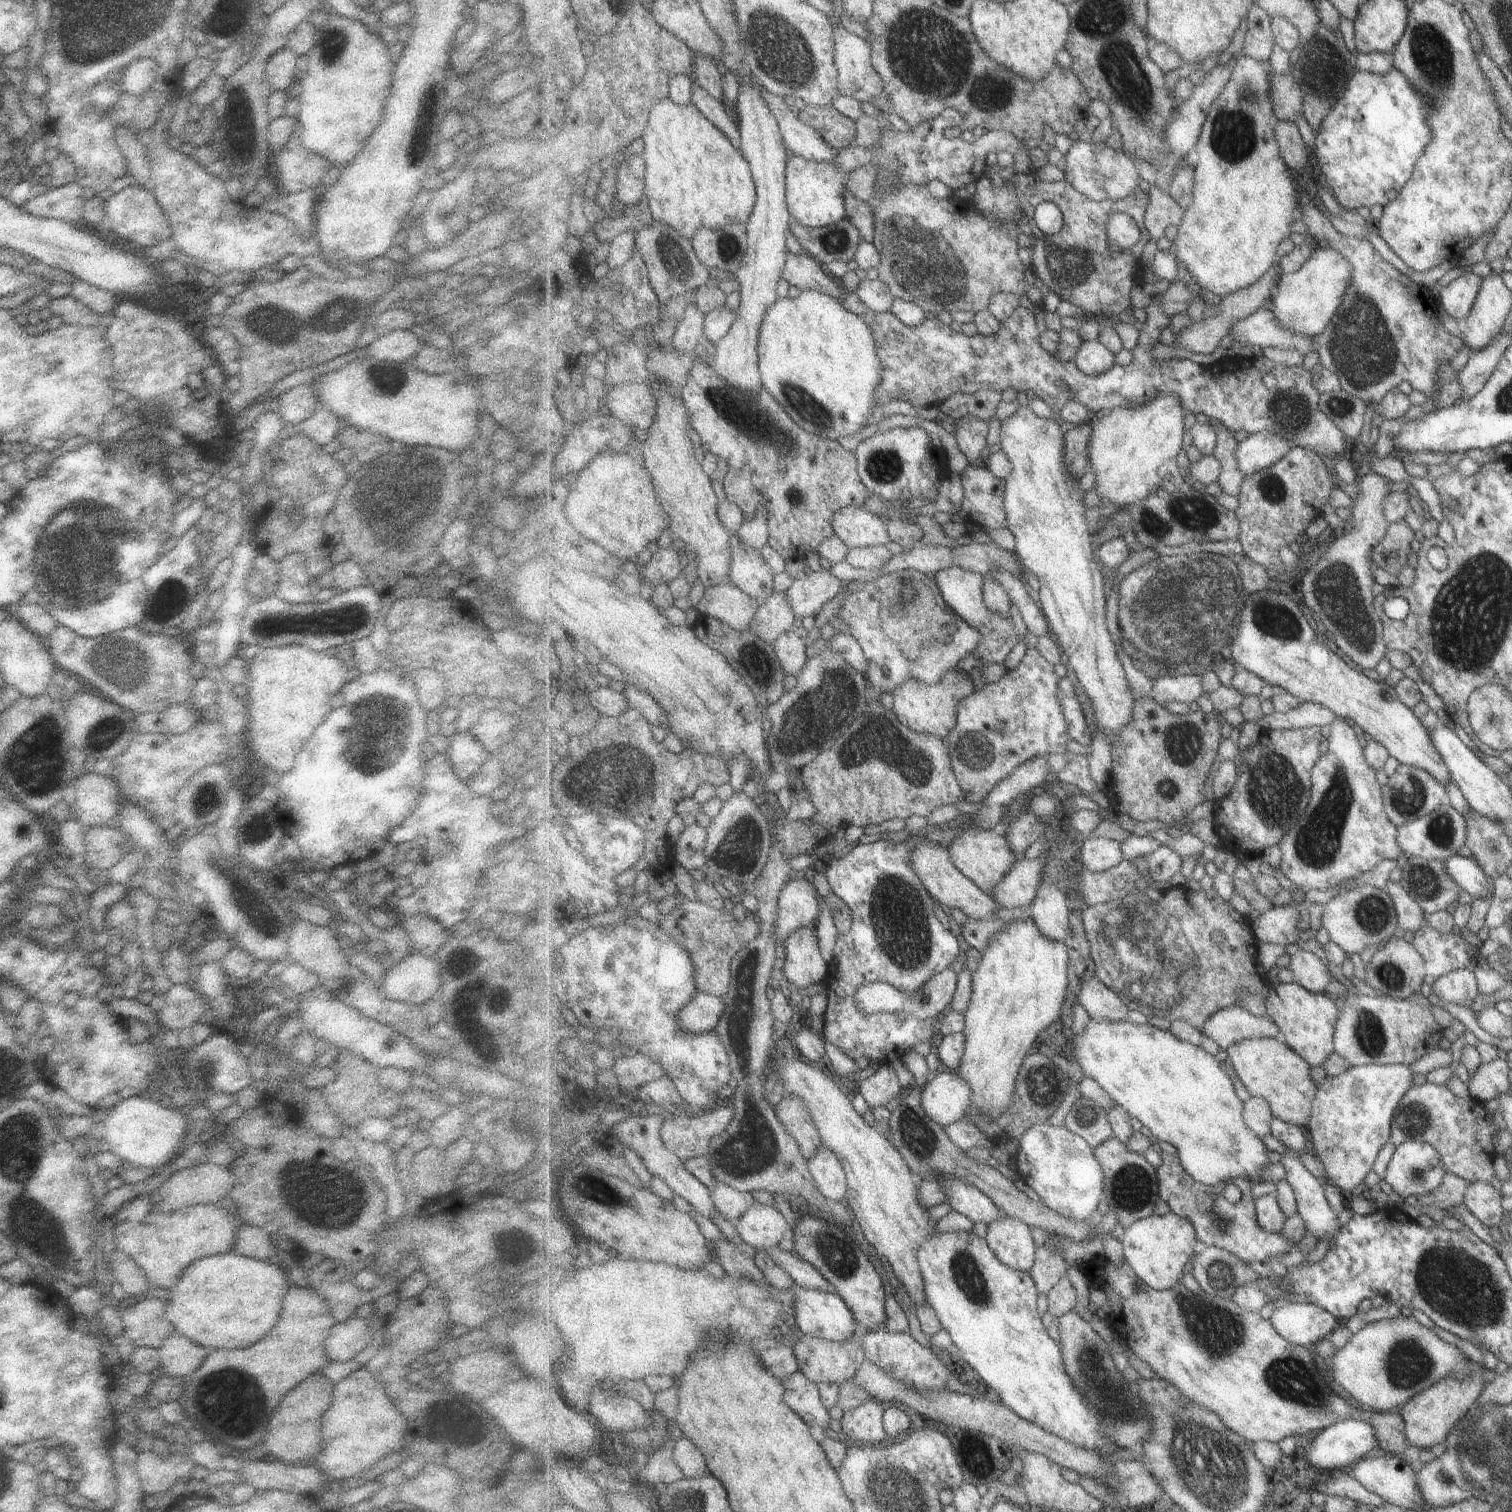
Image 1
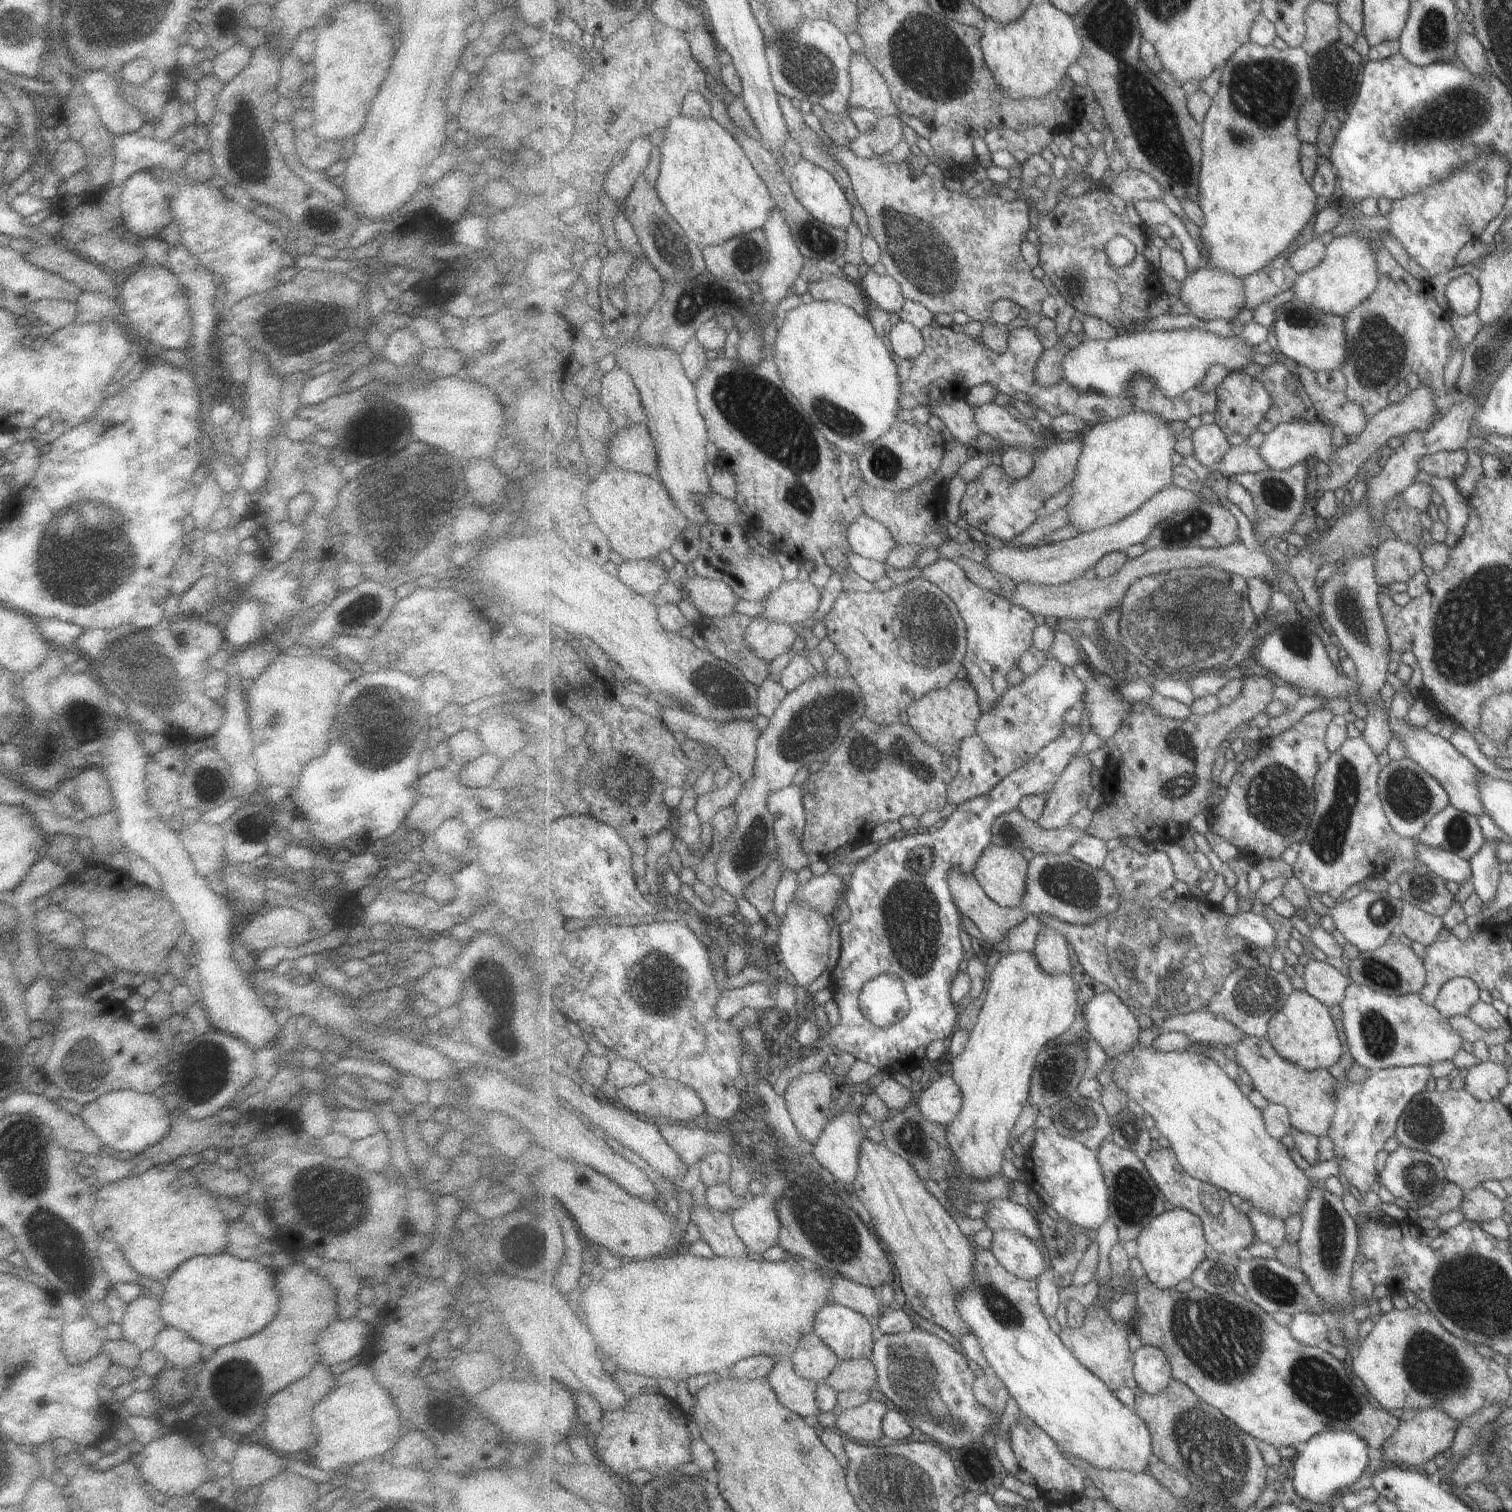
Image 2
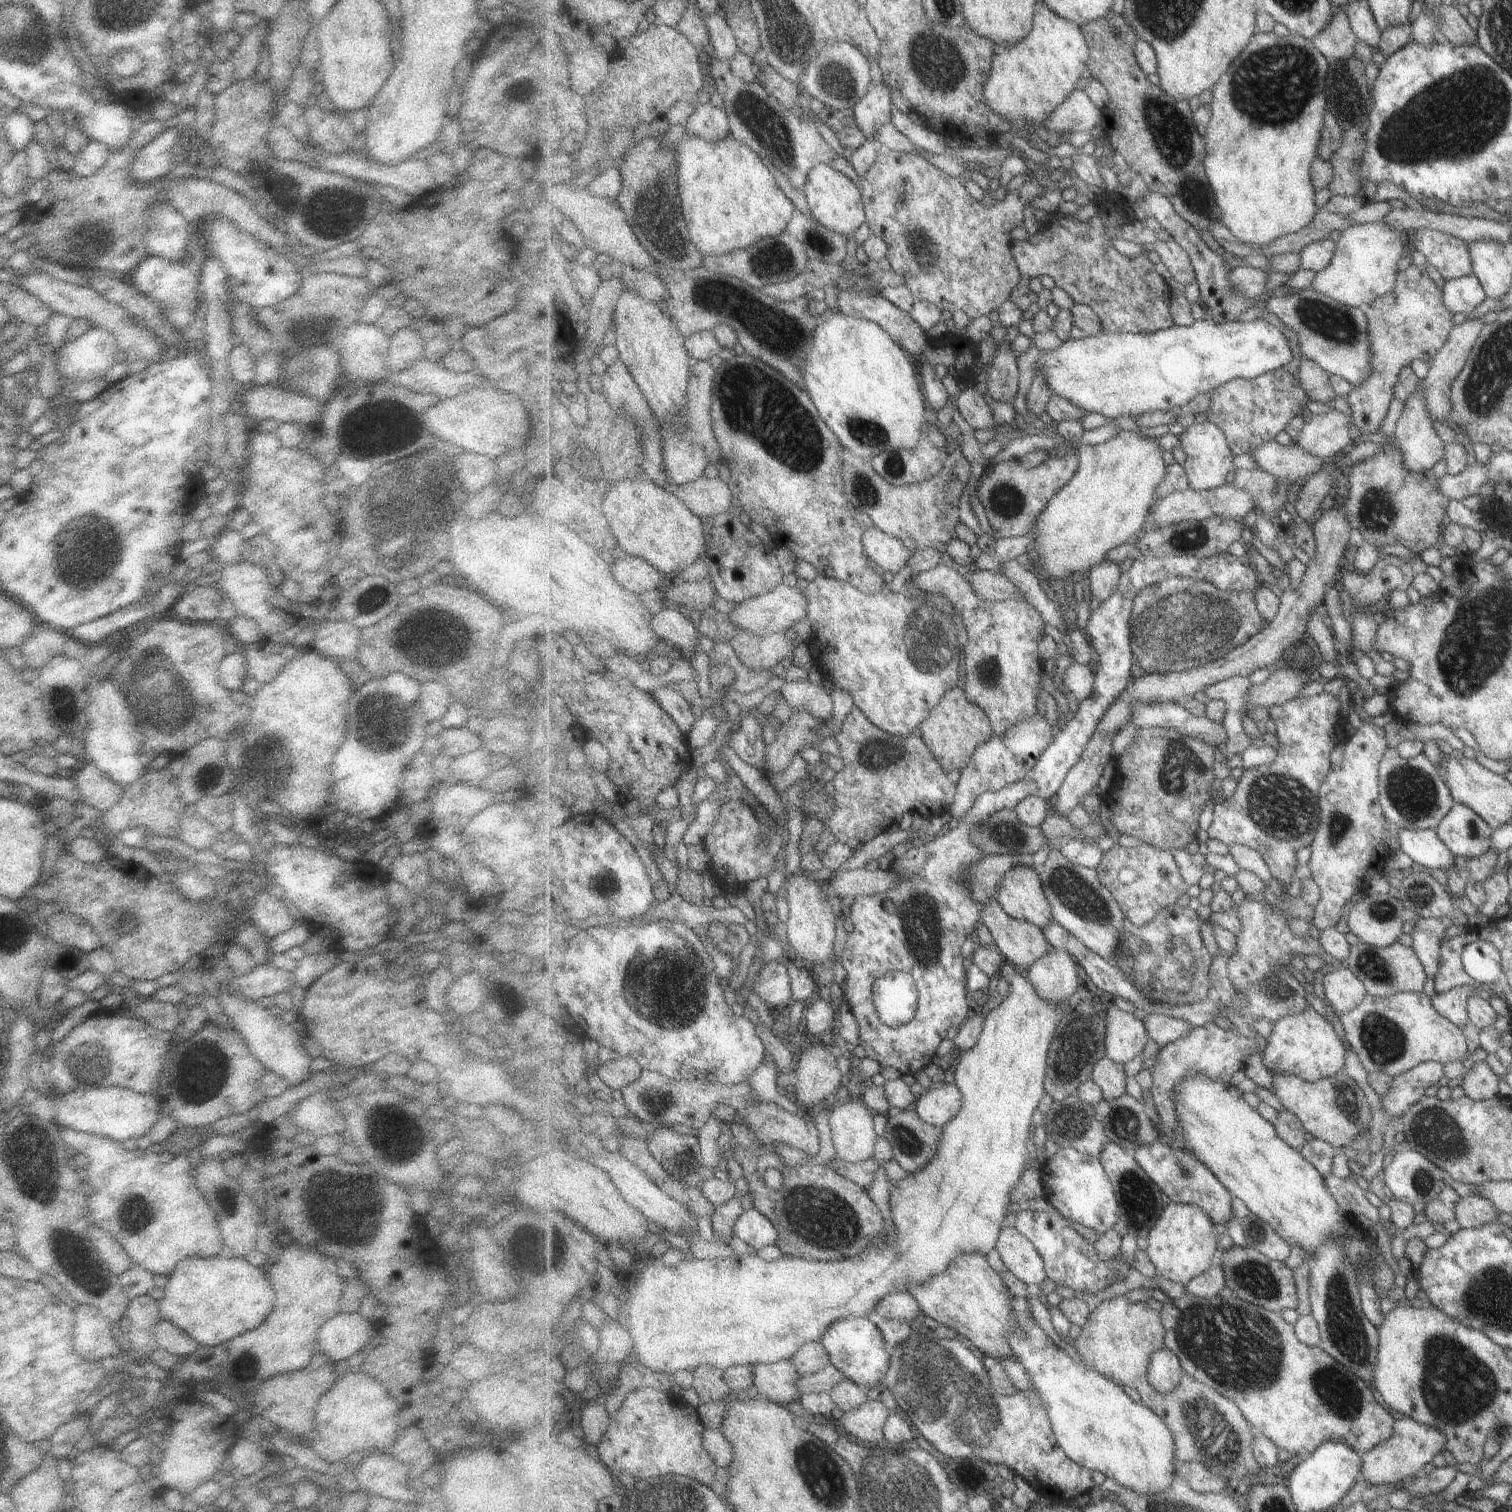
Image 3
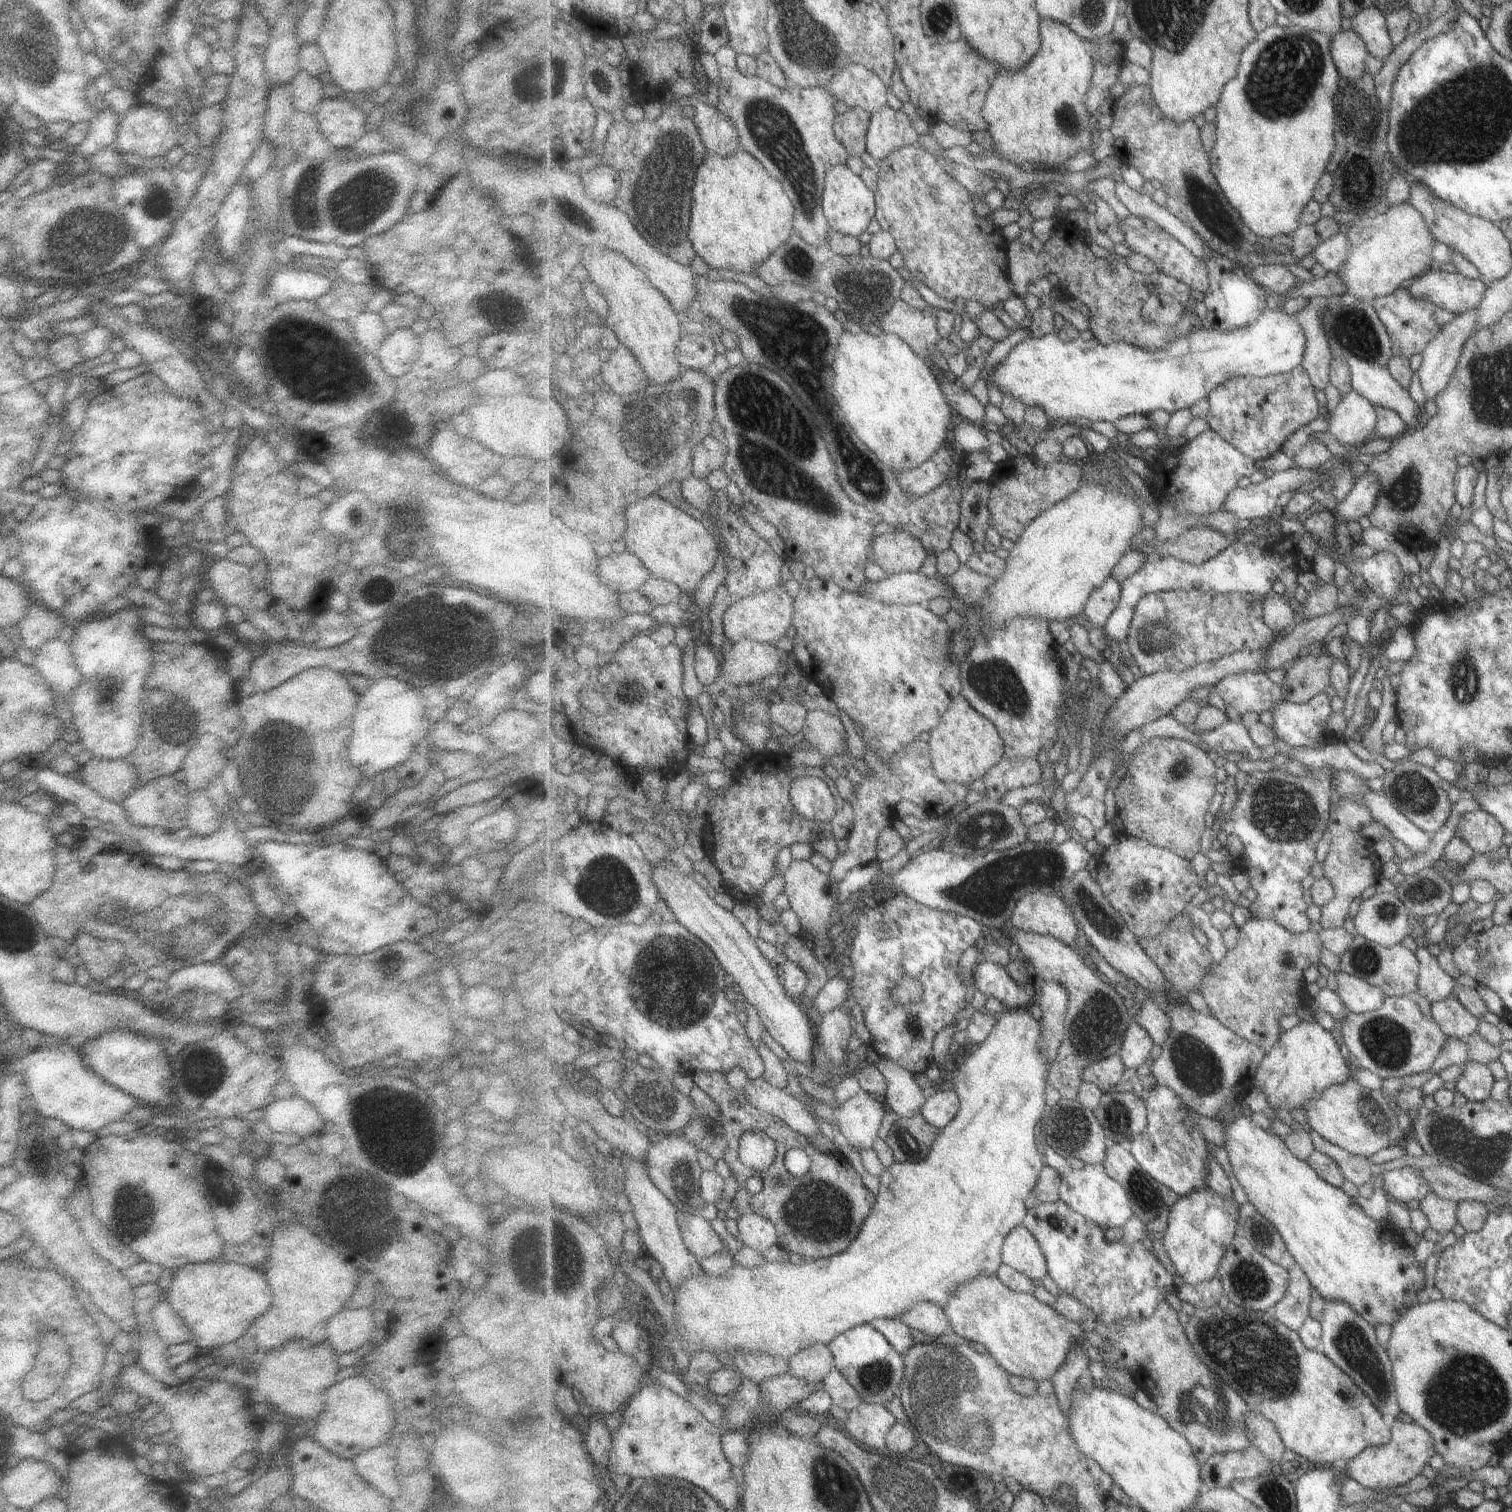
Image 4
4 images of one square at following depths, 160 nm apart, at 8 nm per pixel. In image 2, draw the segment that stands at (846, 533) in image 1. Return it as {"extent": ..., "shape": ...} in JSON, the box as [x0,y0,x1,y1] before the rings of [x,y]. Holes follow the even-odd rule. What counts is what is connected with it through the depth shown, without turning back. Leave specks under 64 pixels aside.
{"extent":[848,514,899,564],"shape":[[[865,514],[851,523],[848,539],[855,553],[882,564],[885,564],[891,551],[899,546],[884,524]]]}

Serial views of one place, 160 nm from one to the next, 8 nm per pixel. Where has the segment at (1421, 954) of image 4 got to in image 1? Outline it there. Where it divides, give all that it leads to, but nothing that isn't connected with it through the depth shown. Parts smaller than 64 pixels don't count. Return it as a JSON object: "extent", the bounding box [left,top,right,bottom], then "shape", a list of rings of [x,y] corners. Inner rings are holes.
{"extent":[1385,881,1426,934],"shape":[[[1388,881],[1385,890],[1392,896],[1396,904],[1399,926],[1416,934],[1426,924],[1426,912],[1423,907],[1405,890],[1400,882]]]}

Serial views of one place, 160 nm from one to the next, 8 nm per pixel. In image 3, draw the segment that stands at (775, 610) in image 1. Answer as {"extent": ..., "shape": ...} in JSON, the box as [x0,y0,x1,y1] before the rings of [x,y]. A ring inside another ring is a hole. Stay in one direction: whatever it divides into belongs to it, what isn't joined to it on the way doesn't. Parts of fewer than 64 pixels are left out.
{"extent":[729,630,793,671],"shape":[[[739,630],[729,643],[745,666],[762,671],[782,666],[791,660],[793,646],[790,639],[787,633],[759,636]]]}

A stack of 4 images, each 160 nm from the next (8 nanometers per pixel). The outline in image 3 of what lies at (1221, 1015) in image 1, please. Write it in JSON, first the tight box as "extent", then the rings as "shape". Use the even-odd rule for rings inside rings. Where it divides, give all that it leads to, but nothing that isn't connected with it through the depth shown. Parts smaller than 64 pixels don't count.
{"extent":[1144,1013,1194,1048],"shape":[[[1149,1013],[1144,1019],[1148,1036],[1162,1048],[1174,1040],[1182,1039],[1194,1028],[1188,1021],[1159,1013]]]}

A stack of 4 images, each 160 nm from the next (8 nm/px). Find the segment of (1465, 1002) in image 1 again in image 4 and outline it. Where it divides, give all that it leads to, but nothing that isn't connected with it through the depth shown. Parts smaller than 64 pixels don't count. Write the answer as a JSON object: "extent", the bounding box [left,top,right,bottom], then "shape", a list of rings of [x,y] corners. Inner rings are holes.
{"extent":[1431,995,1480,1041],"shape":[[[1453,995],[1431,1004],[1432,1016],[1440,1024],[1451,1041],[1459,1041],[1463,1035],[1471,1035],[1480,1020],[1472,1016]]]}

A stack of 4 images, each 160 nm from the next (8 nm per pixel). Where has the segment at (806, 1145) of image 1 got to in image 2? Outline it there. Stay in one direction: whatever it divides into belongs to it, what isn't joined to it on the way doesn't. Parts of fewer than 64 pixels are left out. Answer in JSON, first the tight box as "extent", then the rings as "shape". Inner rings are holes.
{"extent":[784,1068,839,1145],"shape":[[[825,1068],[805,1074],[801,1073],[785,1091],[784,1099],[793,1122],[796,1124],[796,1130],[801,1134],[801,1138],[813,1145],[816,1144],[831,1118],[838,1112],[834,1107],[834,1100],[839,1090],[839,1085],[833,1074]]]}

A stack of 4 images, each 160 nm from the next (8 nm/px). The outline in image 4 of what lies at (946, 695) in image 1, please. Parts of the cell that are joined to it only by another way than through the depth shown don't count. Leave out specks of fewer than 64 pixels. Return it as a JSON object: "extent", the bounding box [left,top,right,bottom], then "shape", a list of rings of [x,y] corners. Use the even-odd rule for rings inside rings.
{"extent":[928,694,1005,785],"shape":[[[964,694],[953,700],[949,710],[941,717],[939,726],[929,734],[928,743],[932,748],[932,763],[937,776],[945,782],[971,785],[975,781],[983,781],[984,776],[1005,758],[1004,740],[996,724],[977,712]]]}

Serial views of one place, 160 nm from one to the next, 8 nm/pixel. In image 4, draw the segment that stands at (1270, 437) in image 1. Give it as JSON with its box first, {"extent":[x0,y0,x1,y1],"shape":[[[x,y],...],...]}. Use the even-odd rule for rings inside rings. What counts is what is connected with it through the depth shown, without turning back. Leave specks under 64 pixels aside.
{"extent":[1327,389,1378,449],"shape":[[[1355,389],[1342,396],[1328,422],[1327,431],[1343,445],[1357,449],[1376,438],[1378,405],[1360,395]]]}

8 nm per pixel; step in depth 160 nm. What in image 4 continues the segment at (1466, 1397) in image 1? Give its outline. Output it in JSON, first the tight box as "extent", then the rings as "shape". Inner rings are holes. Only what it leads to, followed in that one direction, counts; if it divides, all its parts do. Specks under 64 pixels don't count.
{"extent":[1343,1417,1436,1491],"shape":[[[1406,1417],[1393,1420],[1390,1424],[1392,1439],[1389,1444],[1367,1447],[1359,1456],[1343,1464],[1345,1476],[1354,1478],[1358,1483],[1373,1491],[1394,1489],[1411,1482],[1415,1476],[1422,1474],[1427,1462],[1436,1454],[1435,1440],[1426,1428]]]}

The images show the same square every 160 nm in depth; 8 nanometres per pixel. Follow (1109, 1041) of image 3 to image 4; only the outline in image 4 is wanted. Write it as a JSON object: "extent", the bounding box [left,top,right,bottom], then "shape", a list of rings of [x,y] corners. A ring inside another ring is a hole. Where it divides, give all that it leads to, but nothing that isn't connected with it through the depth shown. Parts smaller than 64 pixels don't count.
{"extent":[1118,1022,1156,1068],"shape":[[[1135,1022],[1127,1027],[1122,1049],[1118,1052],[1127,1068],[1141,1068],[1143,1064],[1151,1064],[1151,1050],[1156,1042],[1153,1037],[1139,1023]]]}

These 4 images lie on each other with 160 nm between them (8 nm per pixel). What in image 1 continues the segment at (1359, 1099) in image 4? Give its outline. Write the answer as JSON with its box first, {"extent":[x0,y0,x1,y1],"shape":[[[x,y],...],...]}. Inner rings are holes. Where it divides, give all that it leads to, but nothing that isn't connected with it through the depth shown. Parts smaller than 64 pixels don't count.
{"extent":[1227,1037,1319,1127],"shape":[[[1275,1037],[1245,1039],[1231,1045],[1227,1053],[1227,1067],[1238,1075],[1251,1096],[1268,1100],[1277,1118],[1307,1127],[1319,1085],[1313,1082],[1311,1065],[1301,1055]]]}

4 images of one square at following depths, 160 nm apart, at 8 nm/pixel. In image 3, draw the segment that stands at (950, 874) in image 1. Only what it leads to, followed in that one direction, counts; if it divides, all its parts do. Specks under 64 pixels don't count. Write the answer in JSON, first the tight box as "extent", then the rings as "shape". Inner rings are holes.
{"extent":[980,901,1054,970],"shape":[[[990,901],[981,905],[981,910],[980,922],[990,931],[995,946],[1004,954],[1007,961],[1013,962],[1017,969],[1029,970],[1037,964],[1042,956],[1054,950],[1054,946],[1046,939],[1042,928],[1025,919],[1012,917],[1008,912],[1005,912],[999,901]]]}

